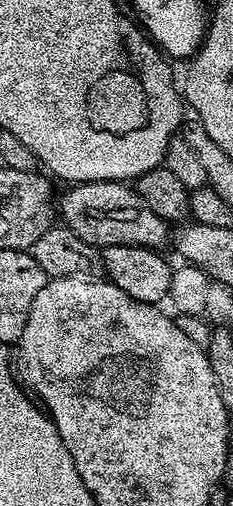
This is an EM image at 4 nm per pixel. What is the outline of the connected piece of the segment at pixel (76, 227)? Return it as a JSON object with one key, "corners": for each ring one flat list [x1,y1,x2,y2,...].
{"corners":[[81,182,62,191,57,210,67,229,91,246,148,246,159,250,169,242,169,226,126,182]]}

